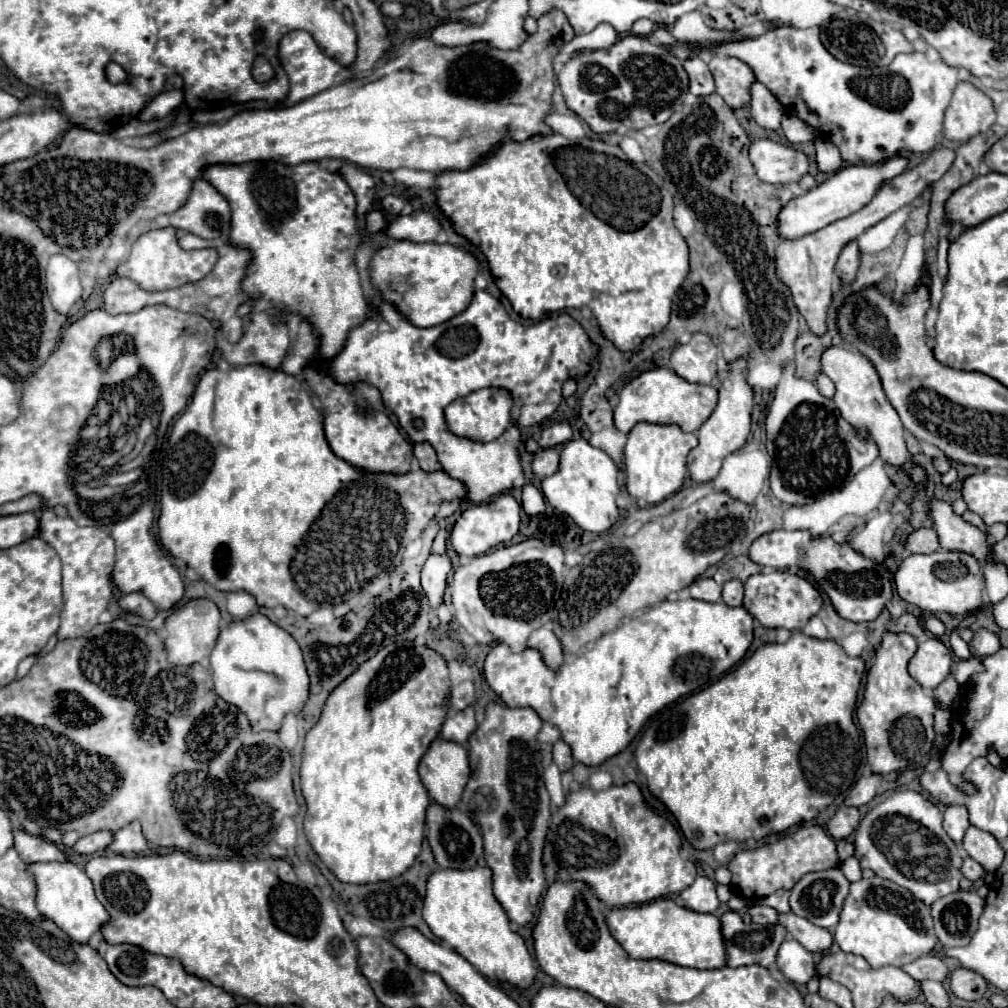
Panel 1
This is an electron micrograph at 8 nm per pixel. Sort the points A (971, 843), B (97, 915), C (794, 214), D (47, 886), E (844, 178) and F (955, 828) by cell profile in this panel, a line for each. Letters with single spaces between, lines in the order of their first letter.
A
B D
C E
F

